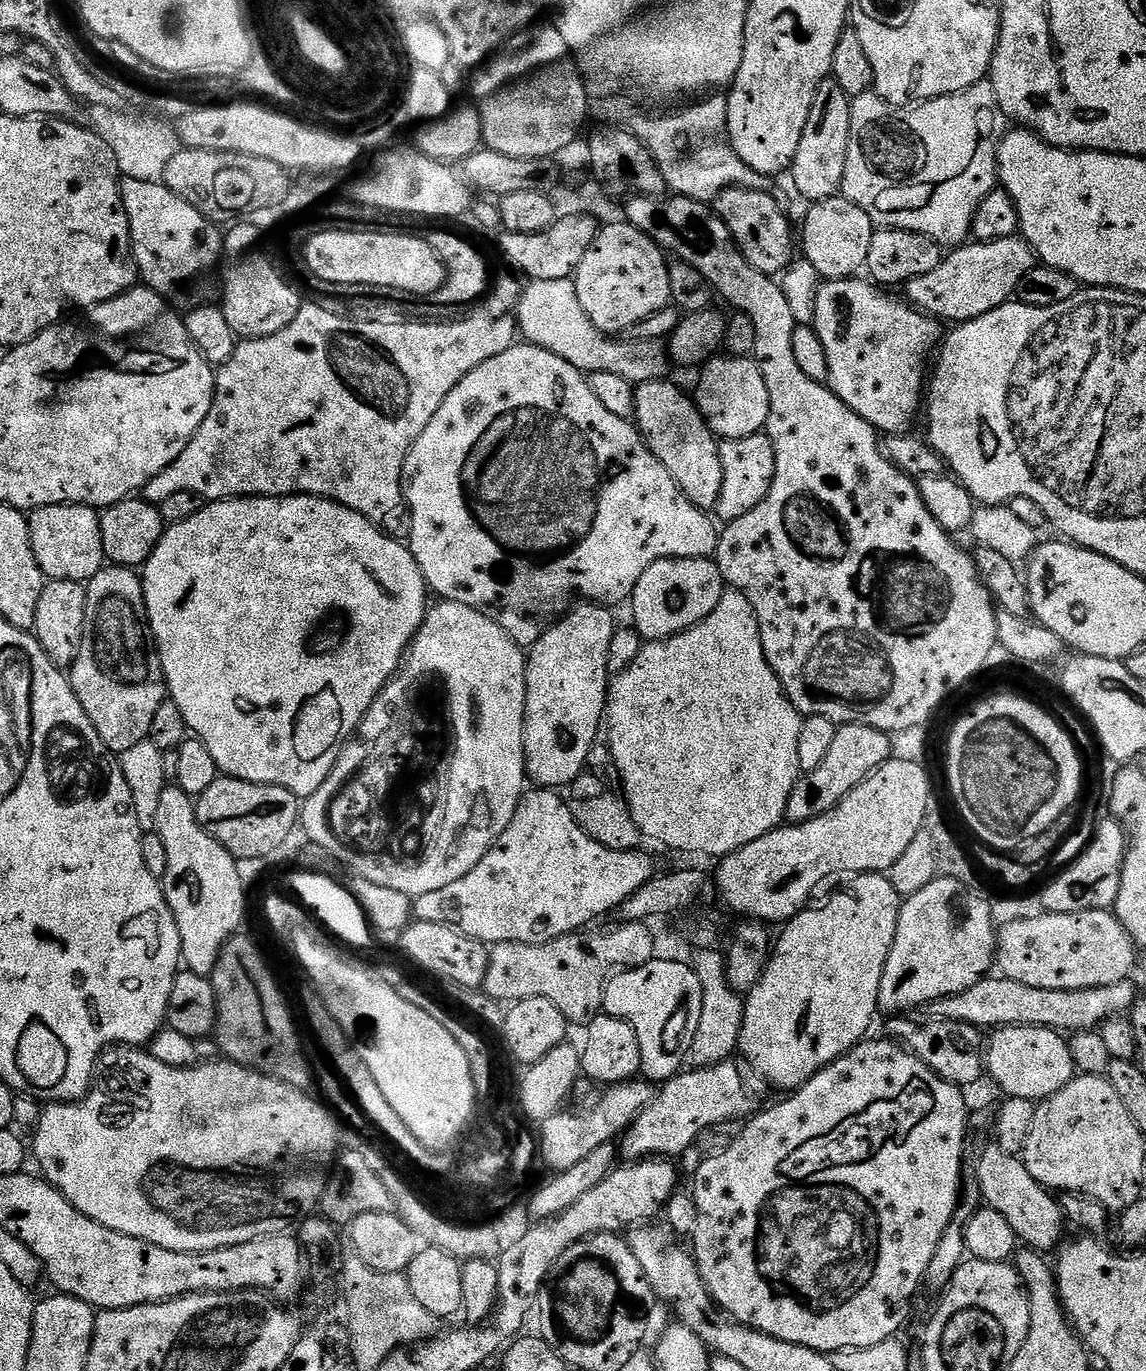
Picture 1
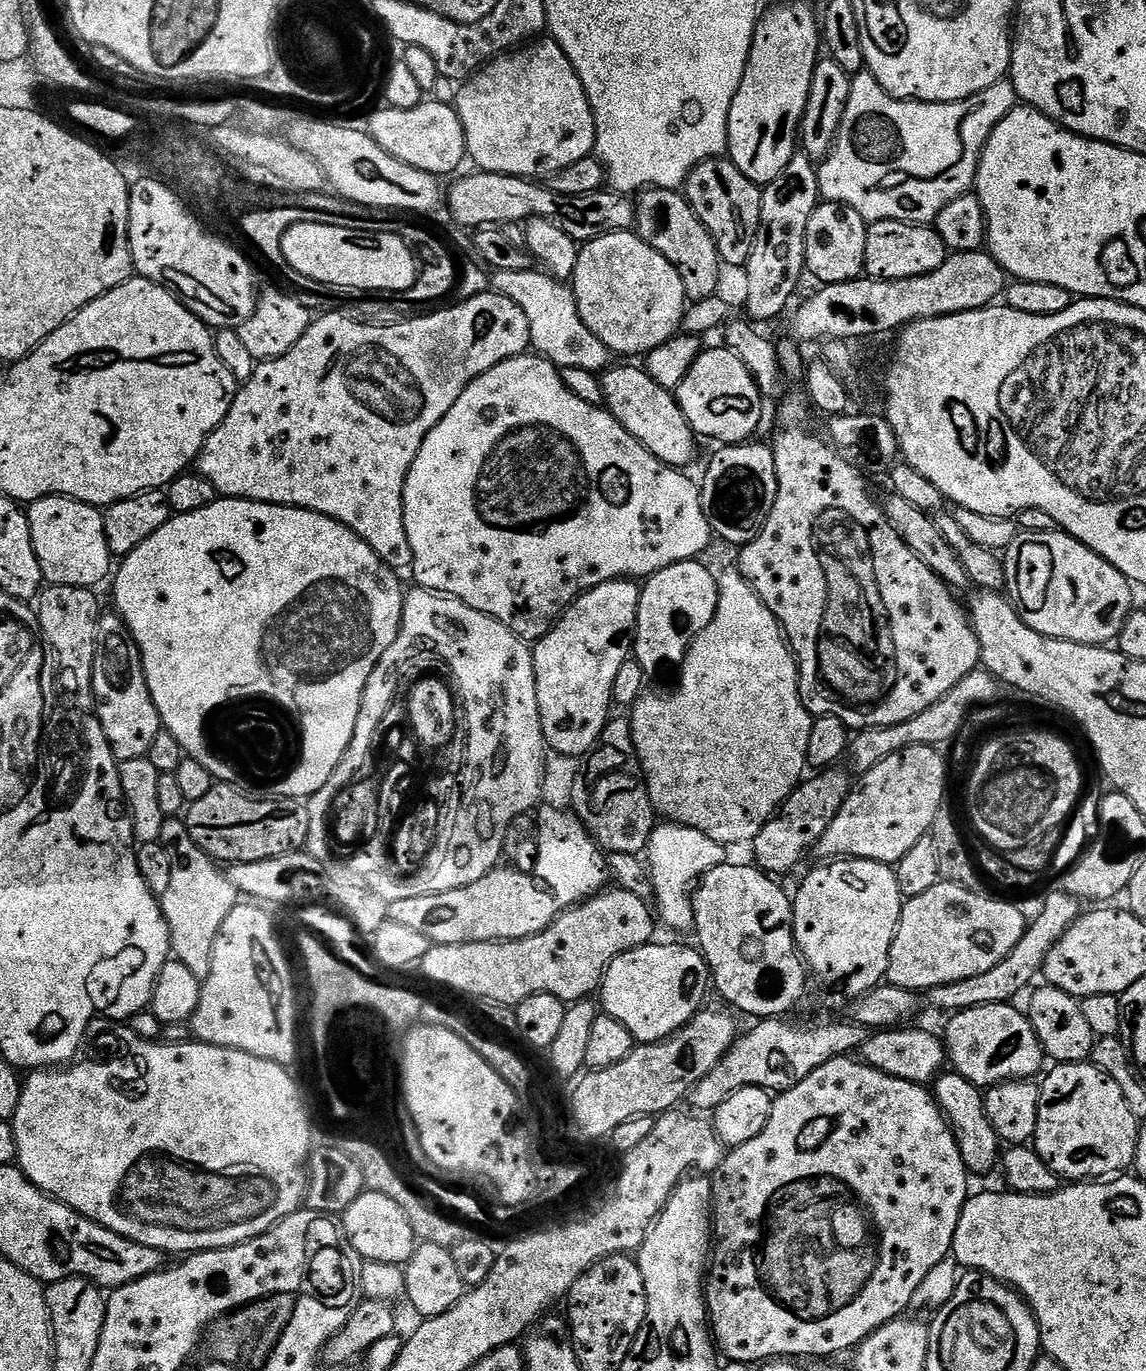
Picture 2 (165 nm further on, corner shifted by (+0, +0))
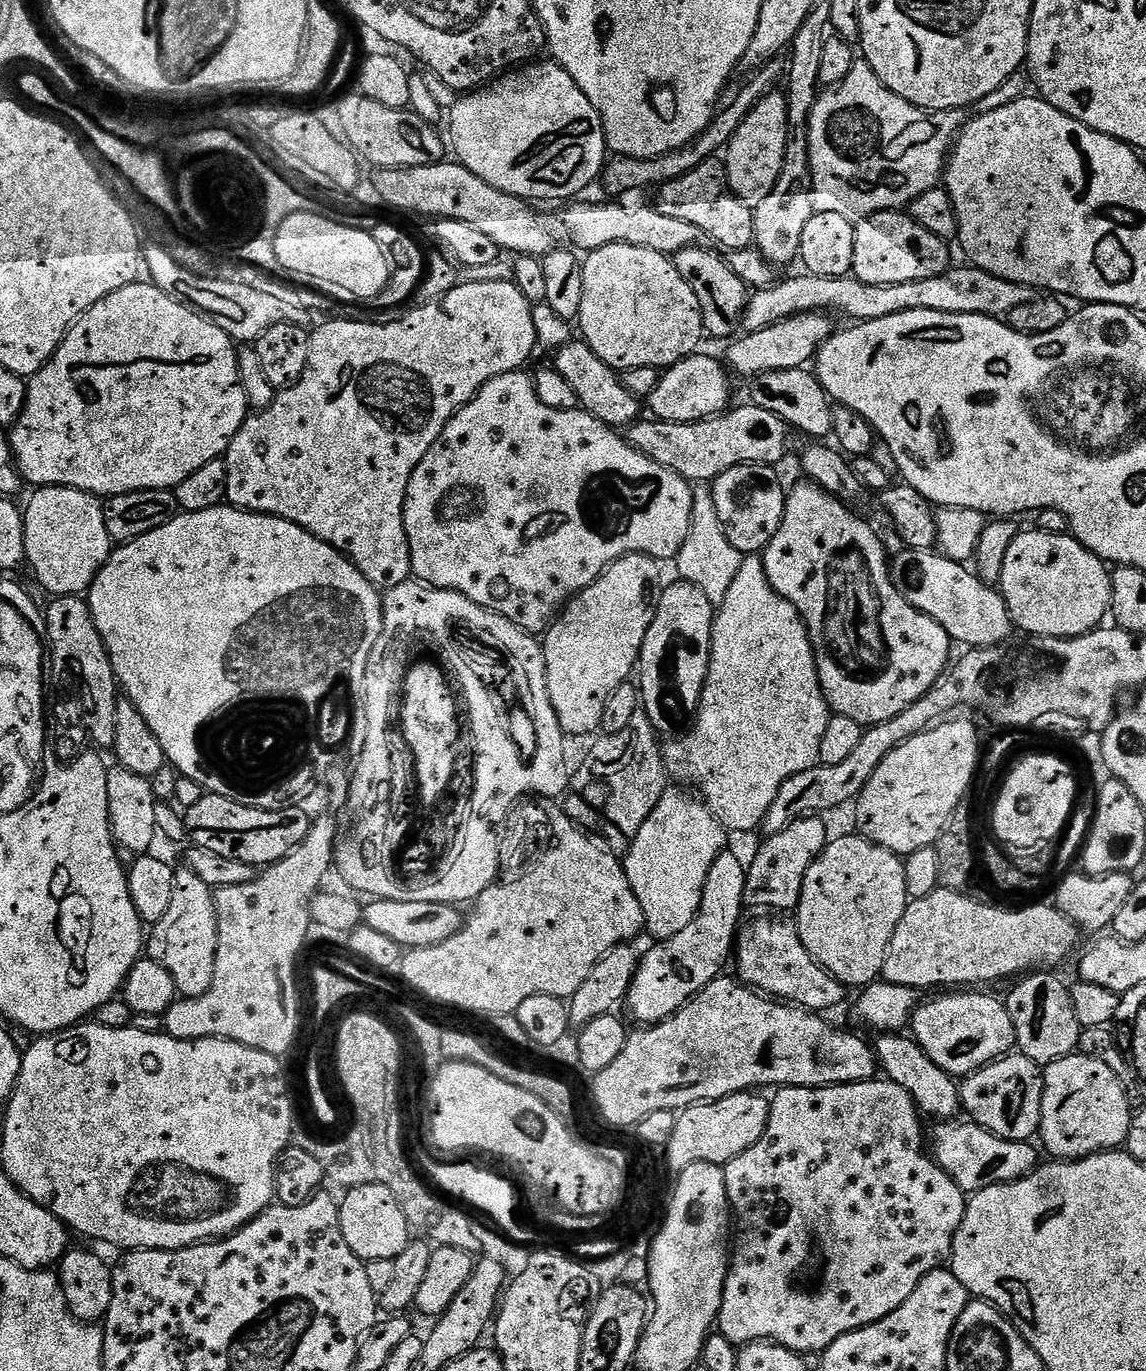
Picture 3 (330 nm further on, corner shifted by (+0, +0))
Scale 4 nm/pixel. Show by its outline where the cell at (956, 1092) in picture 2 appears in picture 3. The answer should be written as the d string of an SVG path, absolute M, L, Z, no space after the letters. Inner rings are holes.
M880 1034L875 1037L874 1047L879 1071L887 1079L902 1086L925 1117L937 1116L937 1121L948 1122L959 1117L956 1115L961 1115L960 1085L957 1077L951 1076L949 1072L942 1070L942 1066L933 1062L920 1049L915 1039L904 1034Z

